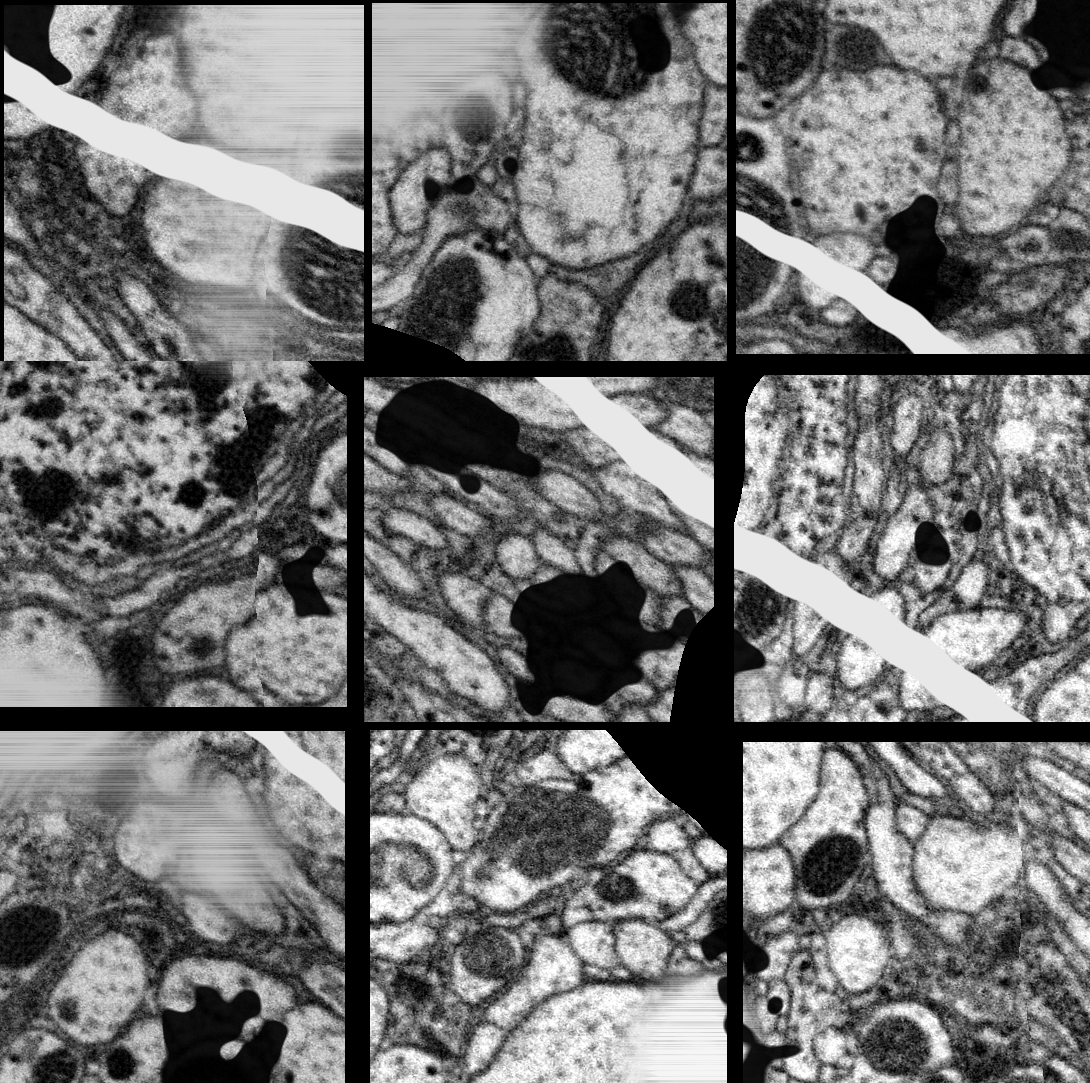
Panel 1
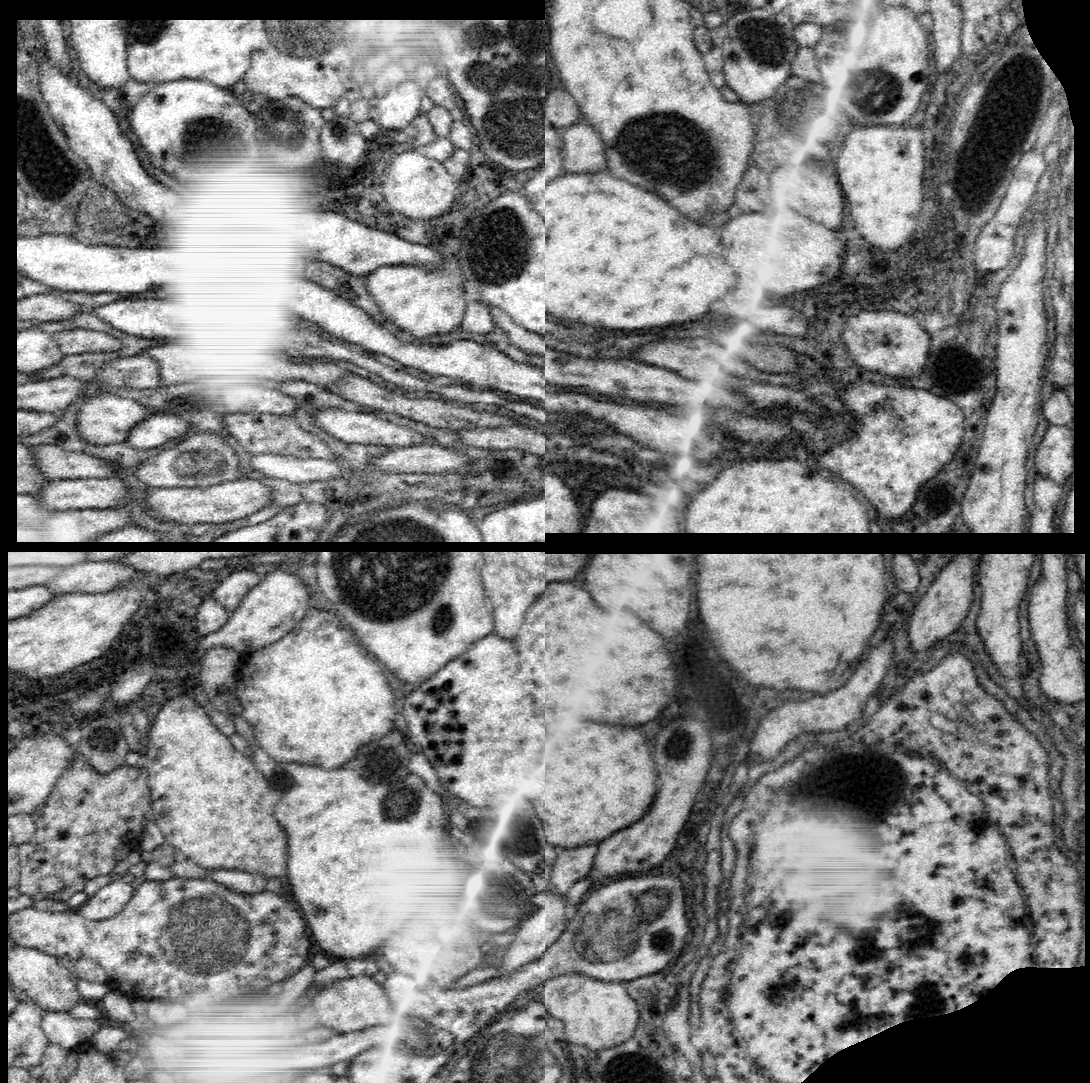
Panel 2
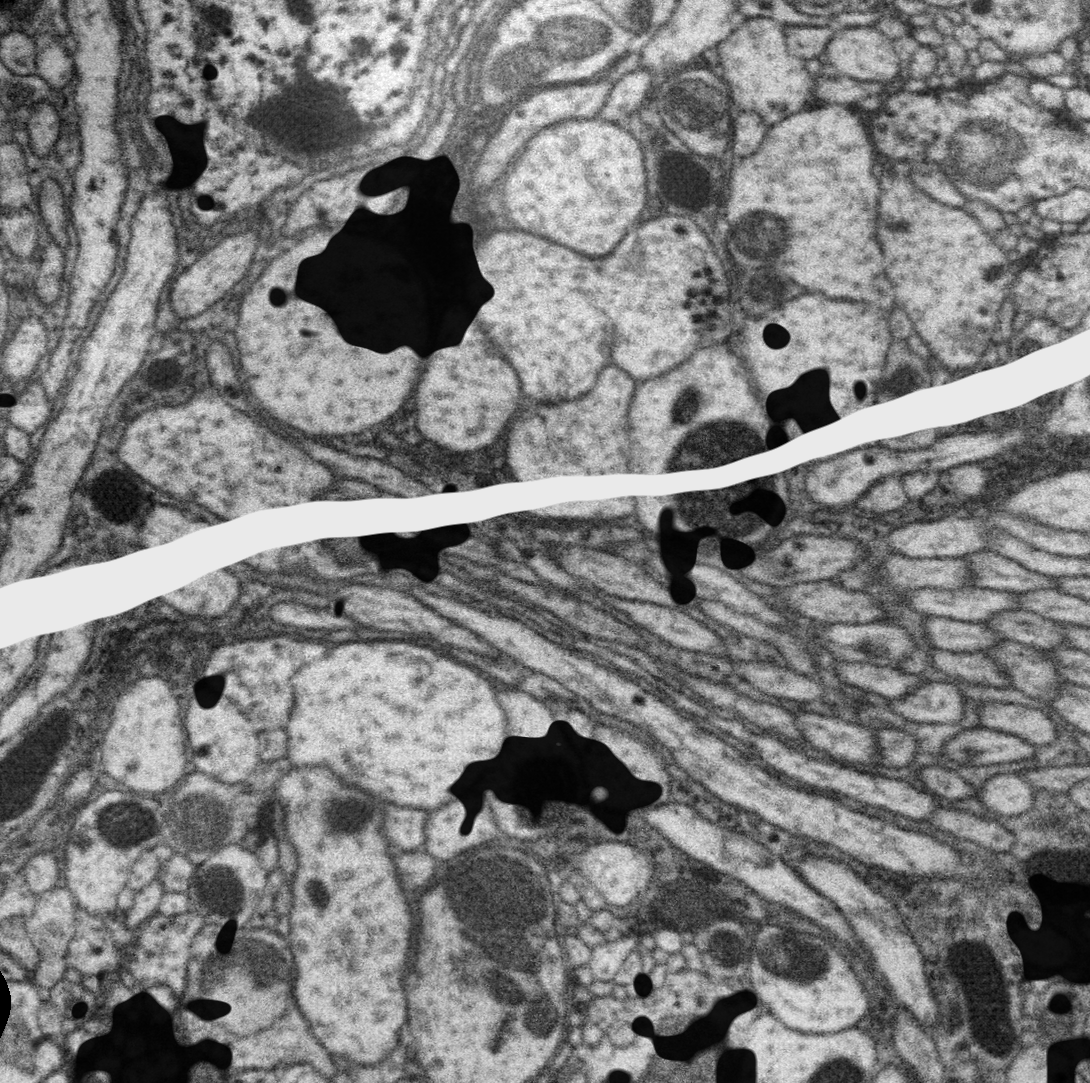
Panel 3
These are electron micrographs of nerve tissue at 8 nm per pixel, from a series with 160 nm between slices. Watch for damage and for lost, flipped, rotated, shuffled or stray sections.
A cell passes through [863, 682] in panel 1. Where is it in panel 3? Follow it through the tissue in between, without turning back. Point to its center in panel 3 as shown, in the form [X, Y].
[31, 409]

